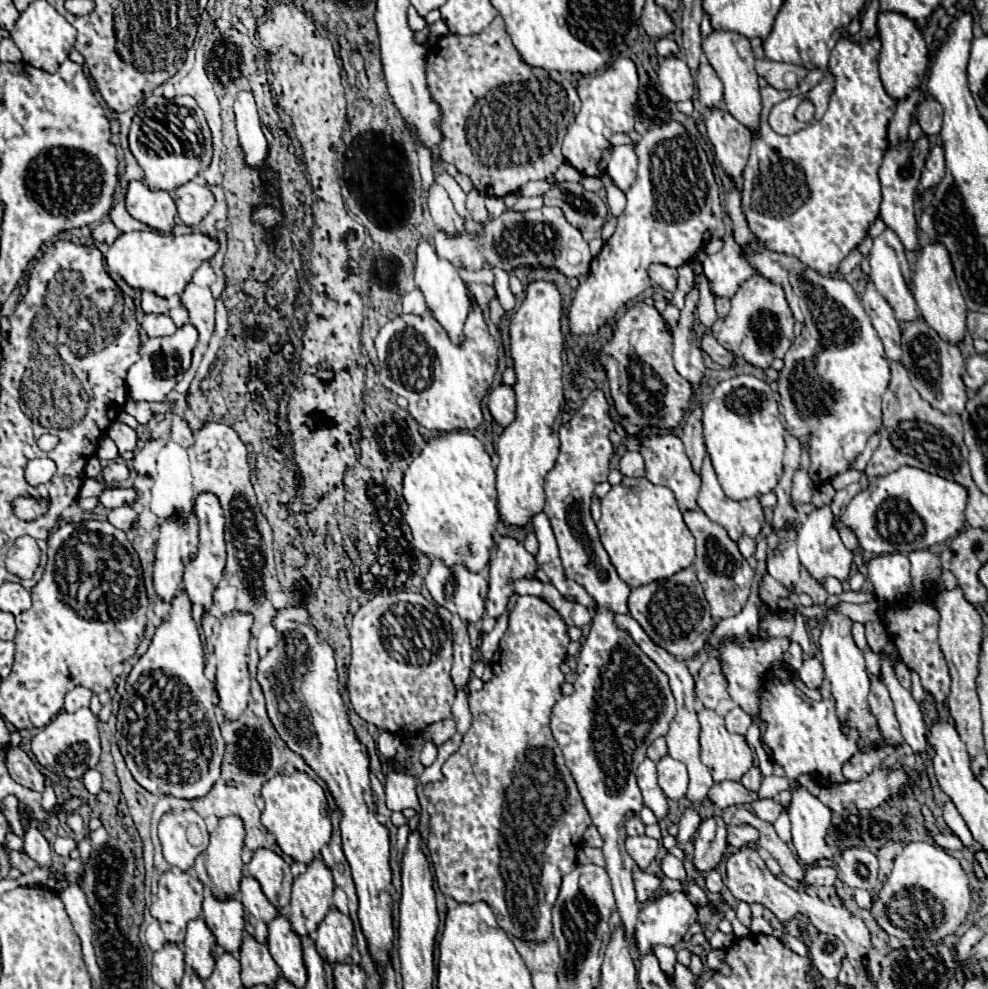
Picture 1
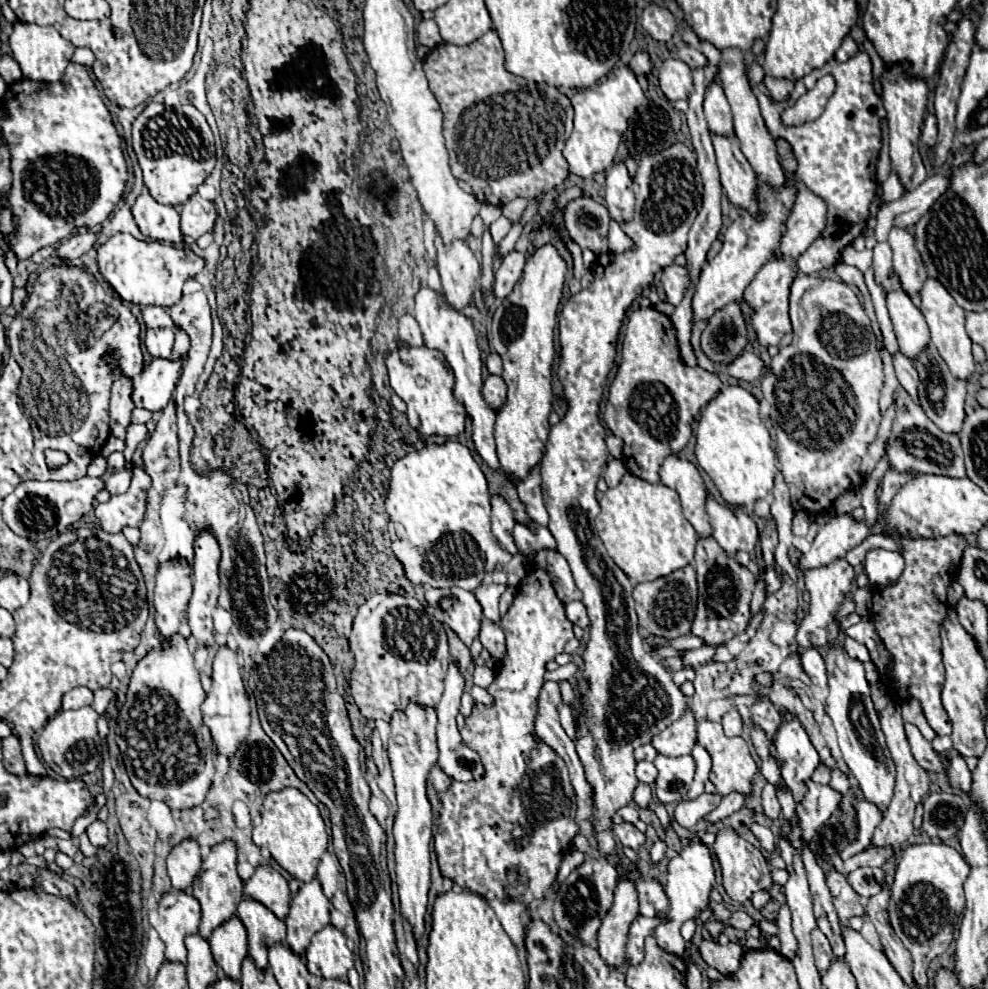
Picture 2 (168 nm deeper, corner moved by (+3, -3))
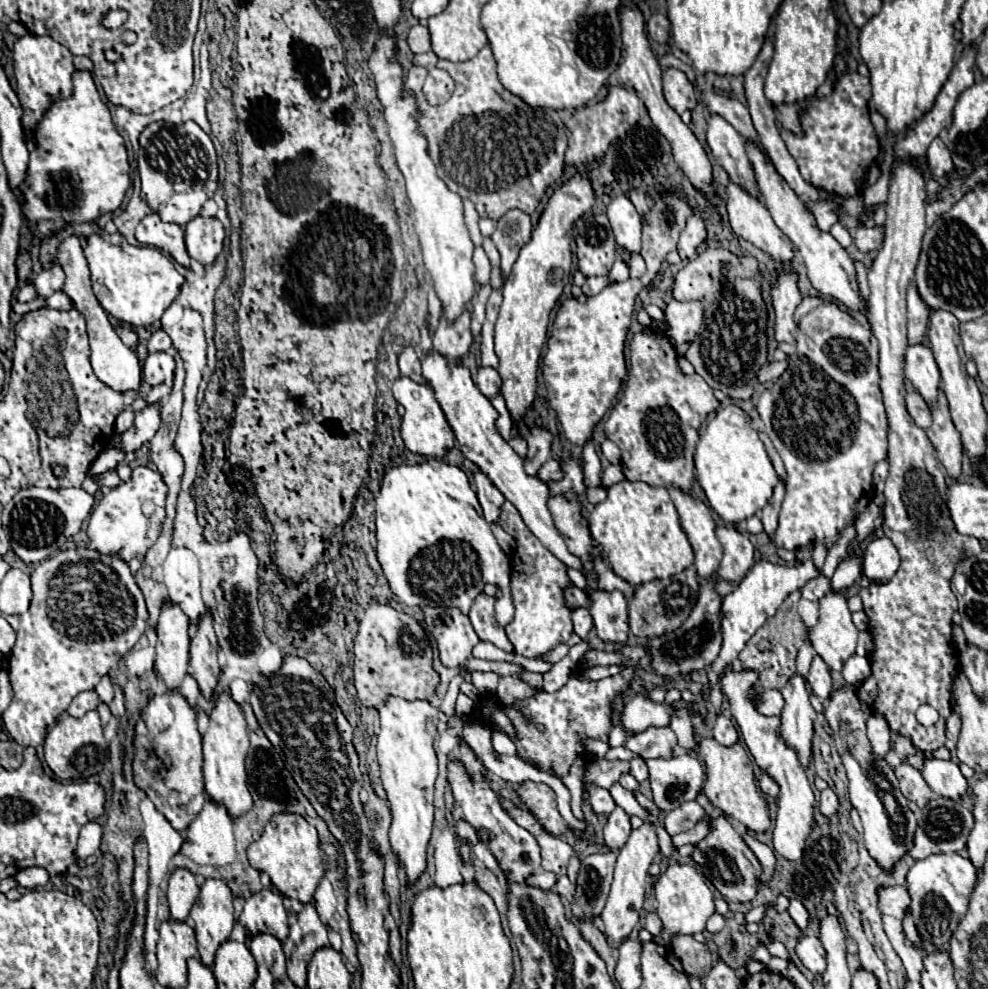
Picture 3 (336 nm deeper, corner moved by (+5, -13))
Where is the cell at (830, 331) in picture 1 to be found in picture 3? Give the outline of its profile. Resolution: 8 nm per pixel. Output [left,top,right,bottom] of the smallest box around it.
[759,298,887,550]

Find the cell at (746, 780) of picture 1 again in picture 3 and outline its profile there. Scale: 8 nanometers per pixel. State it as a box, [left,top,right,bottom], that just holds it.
[671,820,705,848]

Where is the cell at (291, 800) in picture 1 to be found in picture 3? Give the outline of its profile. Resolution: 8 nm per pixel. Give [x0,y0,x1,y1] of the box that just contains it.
[247,814,325,904]

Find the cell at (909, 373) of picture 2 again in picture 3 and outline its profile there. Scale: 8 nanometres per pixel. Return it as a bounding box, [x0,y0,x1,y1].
[907,392,931,428]

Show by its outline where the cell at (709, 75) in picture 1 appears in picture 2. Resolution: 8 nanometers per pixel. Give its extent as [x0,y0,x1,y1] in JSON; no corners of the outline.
[703,82,733,136]

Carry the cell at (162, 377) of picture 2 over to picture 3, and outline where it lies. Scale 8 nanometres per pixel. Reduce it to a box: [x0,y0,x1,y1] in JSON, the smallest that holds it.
[121,406,159,454]

